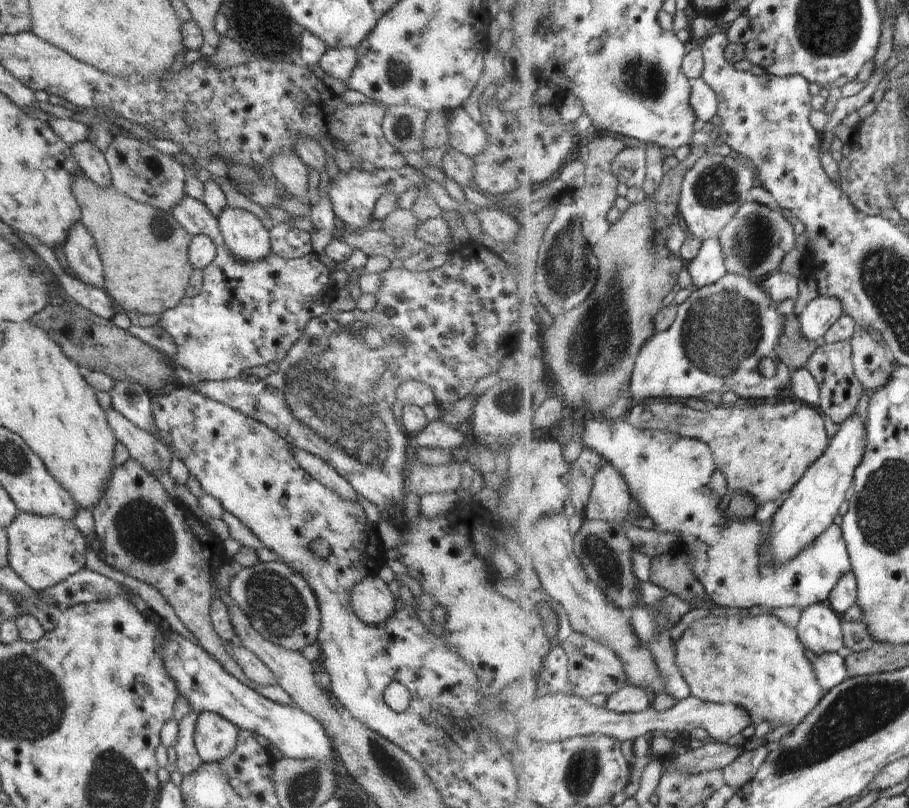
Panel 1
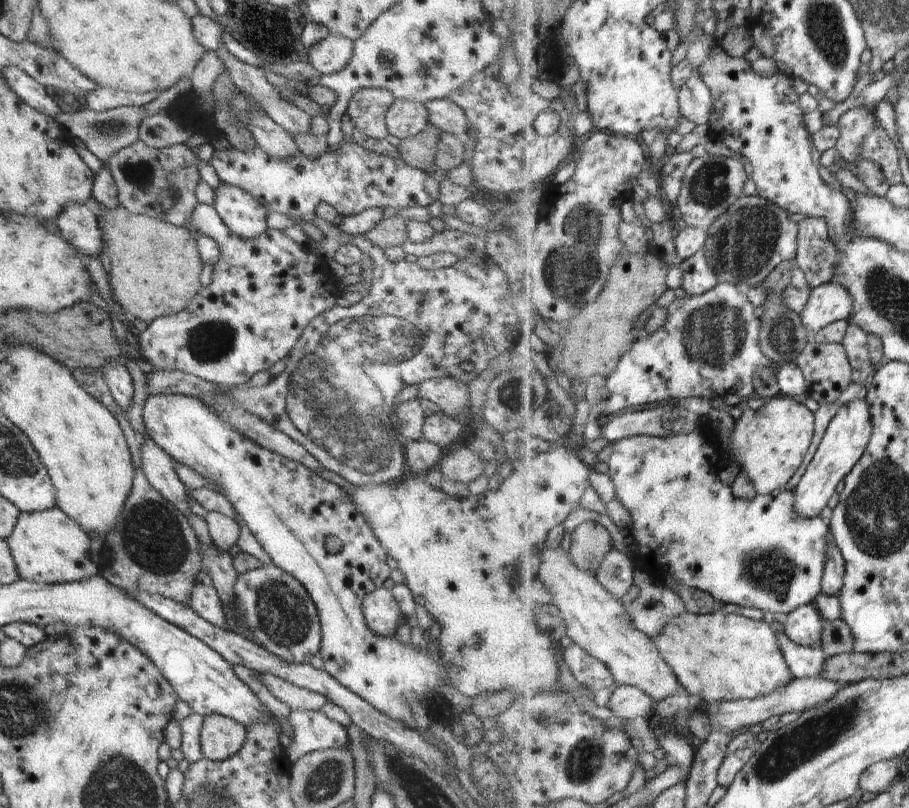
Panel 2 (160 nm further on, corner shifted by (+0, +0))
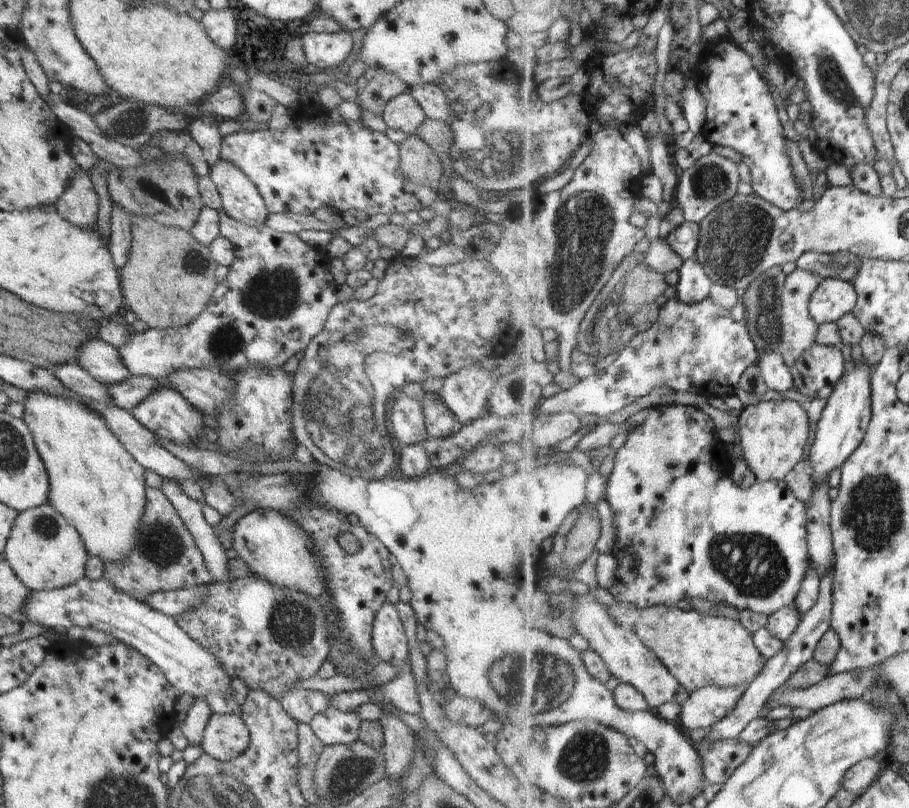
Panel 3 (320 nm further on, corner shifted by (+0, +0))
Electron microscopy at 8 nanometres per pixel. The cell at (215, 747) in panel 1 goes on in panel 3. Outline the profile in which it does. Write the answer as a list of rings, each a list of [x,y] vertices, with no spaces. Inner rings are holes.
[[[238,712],[212,713],[203,730],[201,747],[204,753],[219,761],[231,761],[250,744],[249,730]]]

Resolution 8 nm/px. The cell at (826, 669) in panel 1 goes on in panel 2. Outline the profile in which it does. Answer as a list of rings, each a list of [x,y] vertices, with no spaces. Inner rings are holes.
[[[779,632],[777,637],[795,677],[822,677],[821,674],[829,659],[823,646],[807,647],[798,644],[786,632]]]

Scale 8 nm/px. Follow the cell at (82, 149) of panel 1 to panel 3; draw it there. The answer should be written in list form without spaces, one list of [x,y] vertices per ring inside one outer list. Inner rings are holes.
[[[113,204],[111,214],[111,233],[107,247],[113,258],[113,263],[119,270],[126,266],[129,259],[133,236],[131,235],[132,224],[130,216],[123,208]]]

